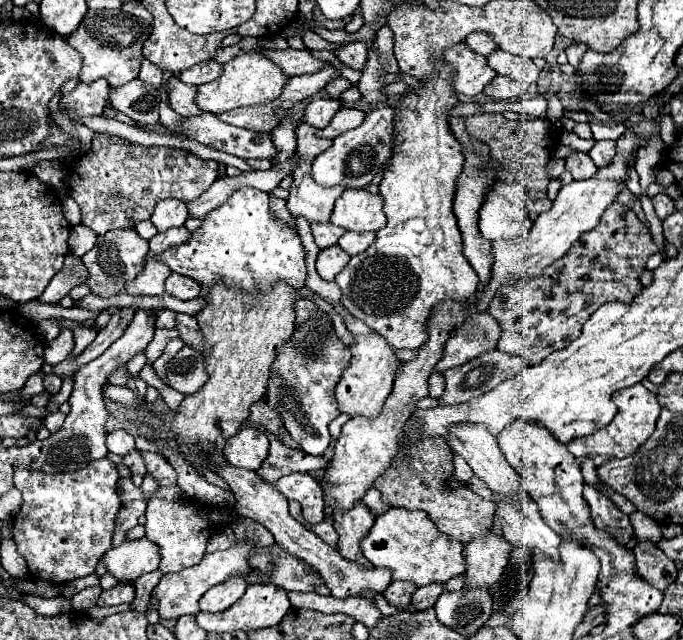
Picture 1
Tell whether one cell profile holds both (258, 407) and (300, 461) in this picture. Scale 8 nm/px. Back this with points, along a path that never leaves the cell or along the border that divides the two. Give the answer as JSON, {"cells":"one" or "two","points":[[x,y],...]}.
{"cells":"two","points":[[249,419],[251,423],[262,426],[263,429],[275,434],[276,438],[281,440],[286,446],[300,449]]}

